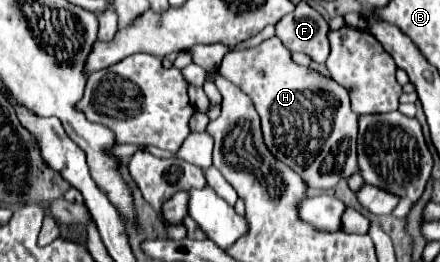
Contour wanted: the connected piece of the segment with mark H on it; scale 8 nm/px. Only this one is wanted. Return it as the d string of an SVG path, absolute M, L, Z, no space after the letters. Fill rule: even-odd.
M277 36L255 48L227 52L219 74L239 86L261 116L267 148L287 166L295 168L309 188L329 190L341 178L359 172L357 164L357 114L351 110L347 88L317 70L293 62L291 52Z

